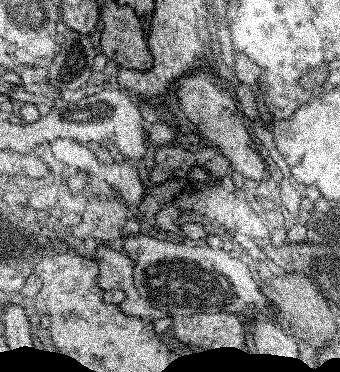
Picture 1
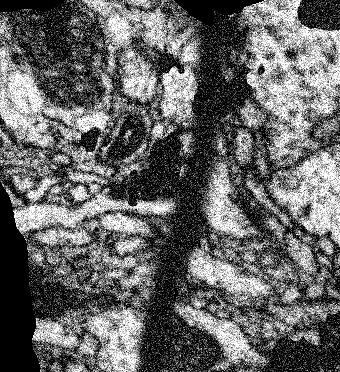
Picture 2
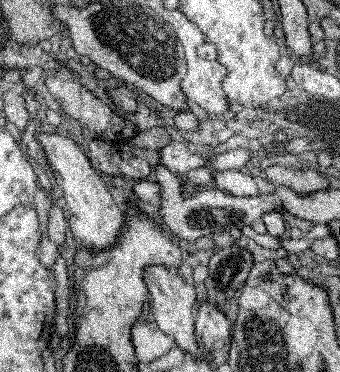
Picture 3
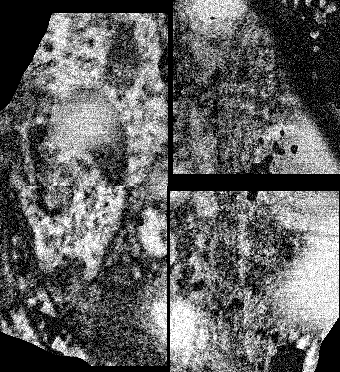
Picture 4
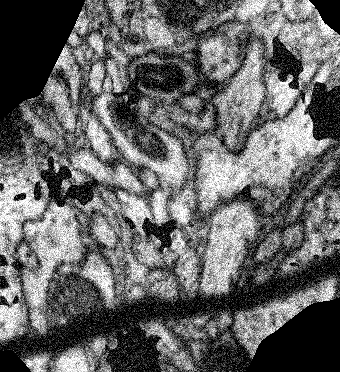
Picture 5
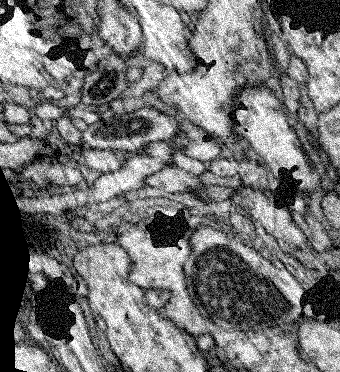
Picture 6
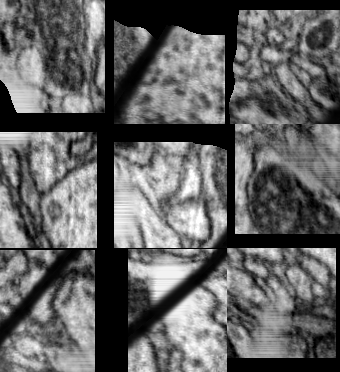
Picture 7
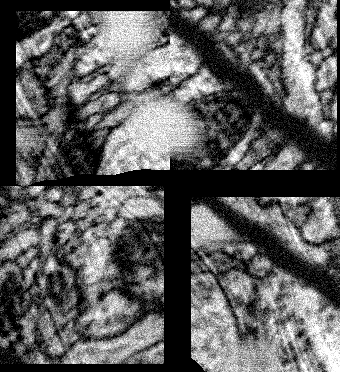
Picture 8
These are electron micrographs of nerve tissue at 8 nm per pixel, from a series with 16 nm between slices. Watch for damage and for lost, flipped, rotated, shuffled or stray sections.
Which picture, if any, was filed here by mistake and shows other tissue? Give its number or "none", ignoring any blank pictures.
4

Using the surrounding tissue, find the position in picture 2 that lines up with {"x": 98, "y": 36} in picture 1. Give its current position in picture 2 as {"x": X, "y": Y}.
{"x": 157, "y": 100}

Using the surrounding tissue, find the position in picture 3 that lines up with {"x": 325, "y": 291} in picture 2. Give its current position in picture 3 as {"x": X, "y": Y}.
{"x": 2, "y": 75}

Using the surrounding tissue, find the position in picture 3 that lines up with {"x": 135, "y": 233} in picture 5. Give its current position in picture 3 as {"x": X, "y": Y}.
{"x": 171, "y": 143}

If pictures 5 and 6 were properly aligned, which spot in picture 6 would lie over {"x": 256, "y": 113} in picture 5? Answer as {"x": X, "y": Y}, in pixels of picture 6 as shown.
{"x": 183, "y": 27}

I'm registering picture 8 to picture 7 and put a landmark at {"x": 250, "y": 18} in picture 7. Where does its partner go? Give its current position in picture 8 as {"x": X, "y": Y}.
{"x": 86, "y": 203}

